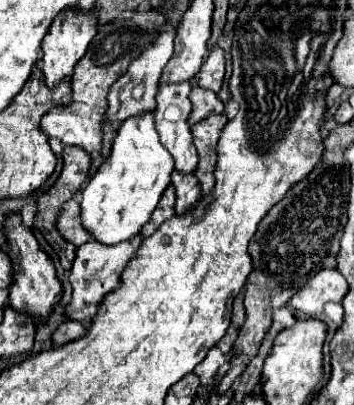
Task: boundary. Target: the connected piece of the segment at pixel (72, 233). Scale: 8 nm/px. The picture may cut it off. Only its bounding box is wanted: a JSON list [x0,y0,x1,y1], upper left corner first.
[58,200,92,246]

